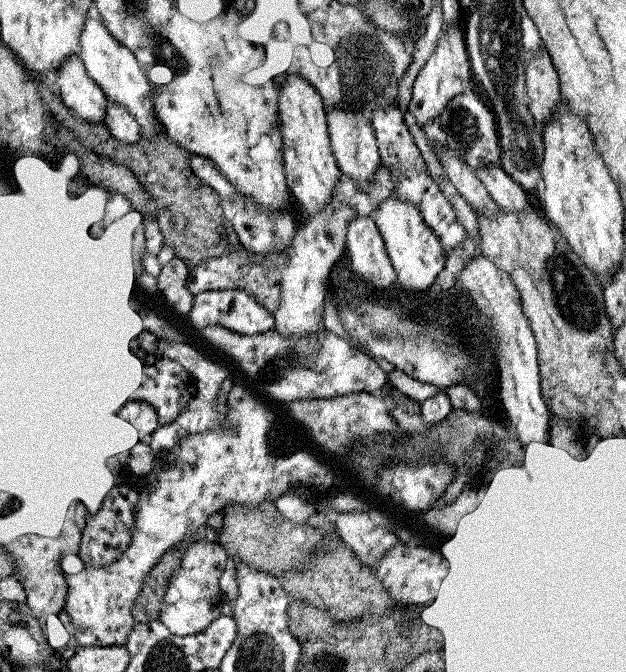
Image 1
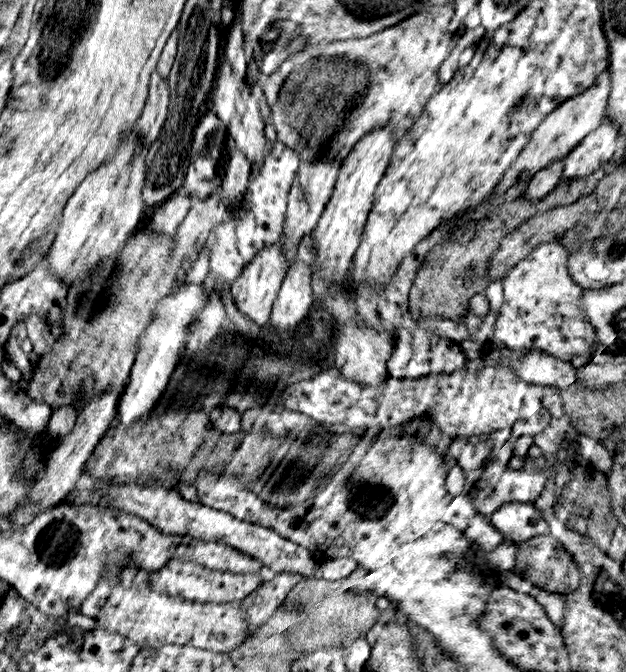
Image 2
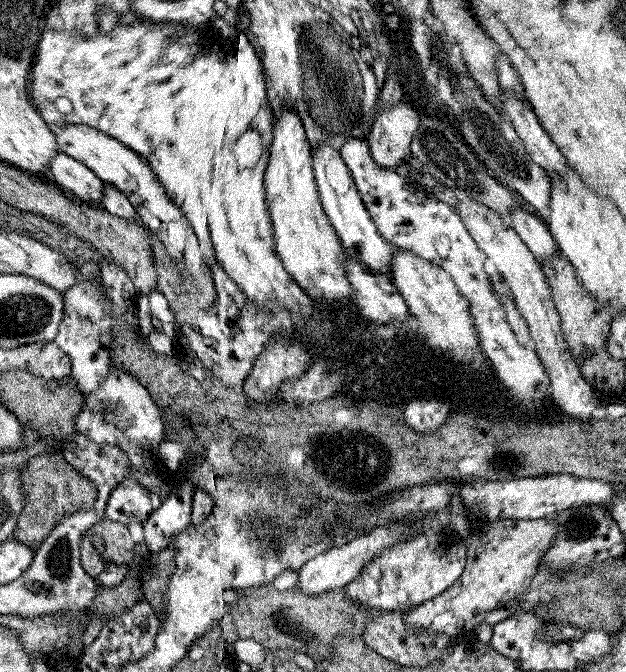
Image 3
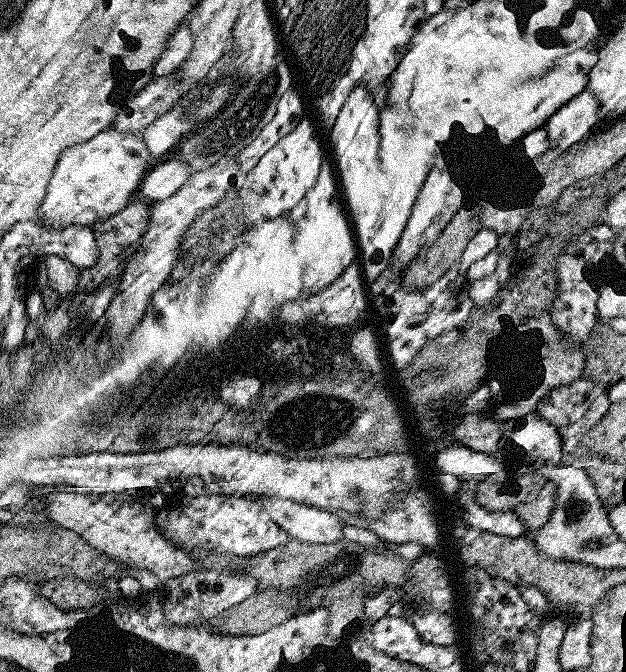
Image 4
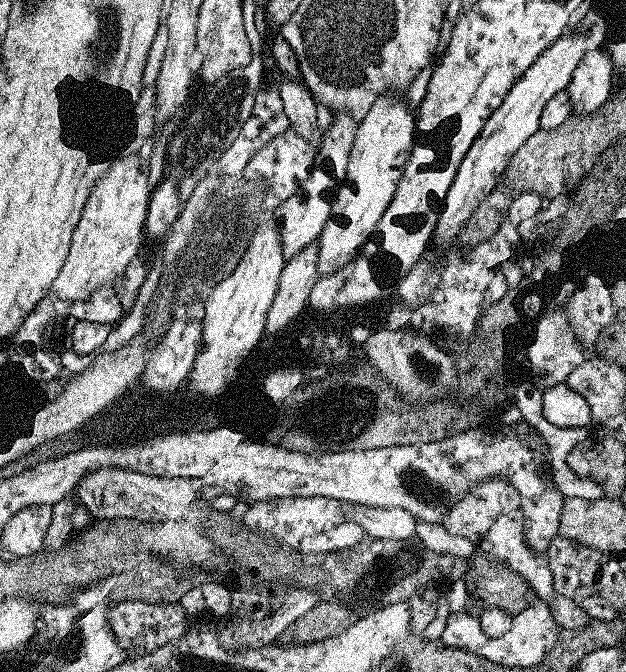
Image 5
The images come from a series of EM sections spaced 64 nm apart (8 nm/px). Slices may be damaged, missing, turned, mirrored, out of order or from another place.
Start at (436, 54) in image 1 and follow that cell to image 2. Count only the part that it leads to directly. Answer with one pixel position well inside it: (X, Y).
(232, 104)

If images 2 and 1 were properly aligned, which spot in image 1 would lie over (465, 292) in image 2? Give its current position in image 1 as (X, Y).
(178, 241)

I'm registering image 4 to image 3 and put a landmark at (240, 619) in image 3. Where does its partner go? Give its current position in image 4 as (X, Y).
(397, 565)

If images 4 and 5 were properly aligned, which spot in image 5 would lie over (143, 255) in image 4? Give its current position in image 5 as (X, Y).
(156, 291)

